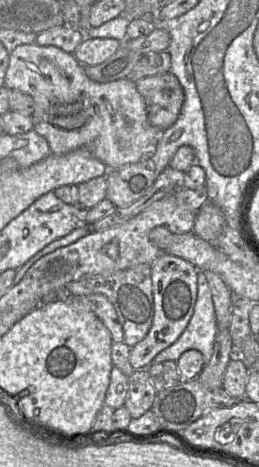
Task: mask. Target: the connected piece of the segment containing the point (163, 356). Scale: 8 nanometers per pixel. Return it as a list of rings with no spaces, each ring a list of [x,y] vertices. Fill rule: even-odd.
[[[198,270],[197,299],[193,315],[180,337],[168,348],[157,354],[150,365],[164,361],[175,361],[185,351],[198,350],[203,356],[204,366],[212,357],[217,333],[212,294],[204,271]]]

